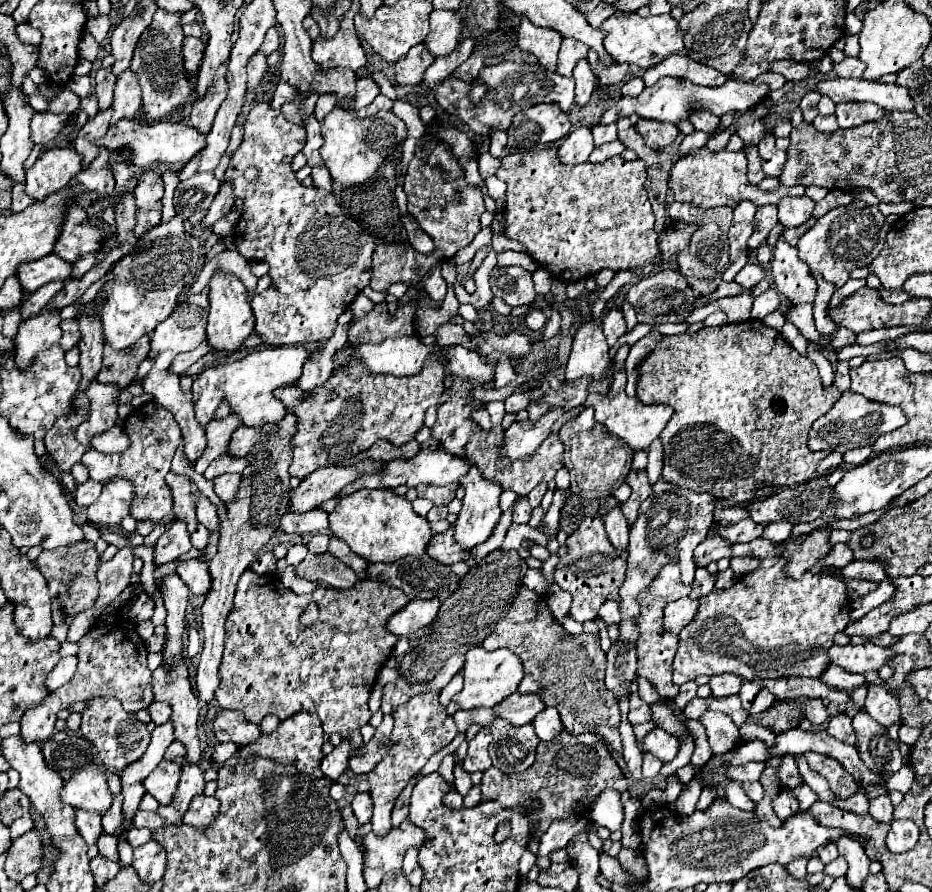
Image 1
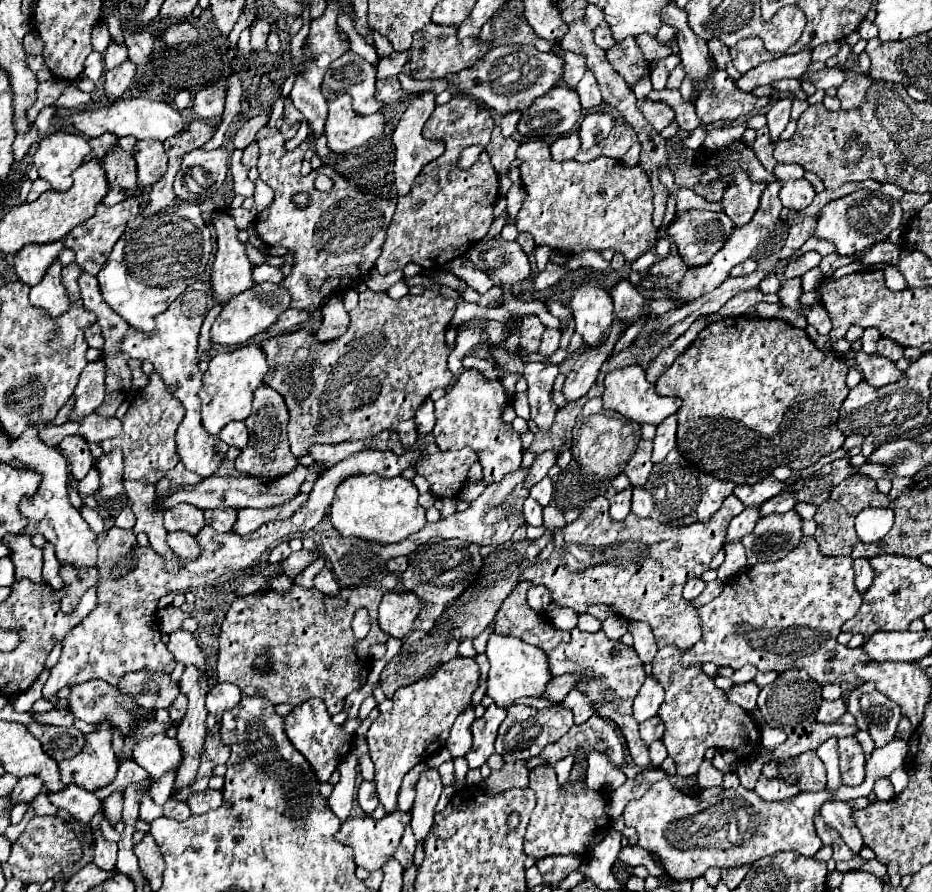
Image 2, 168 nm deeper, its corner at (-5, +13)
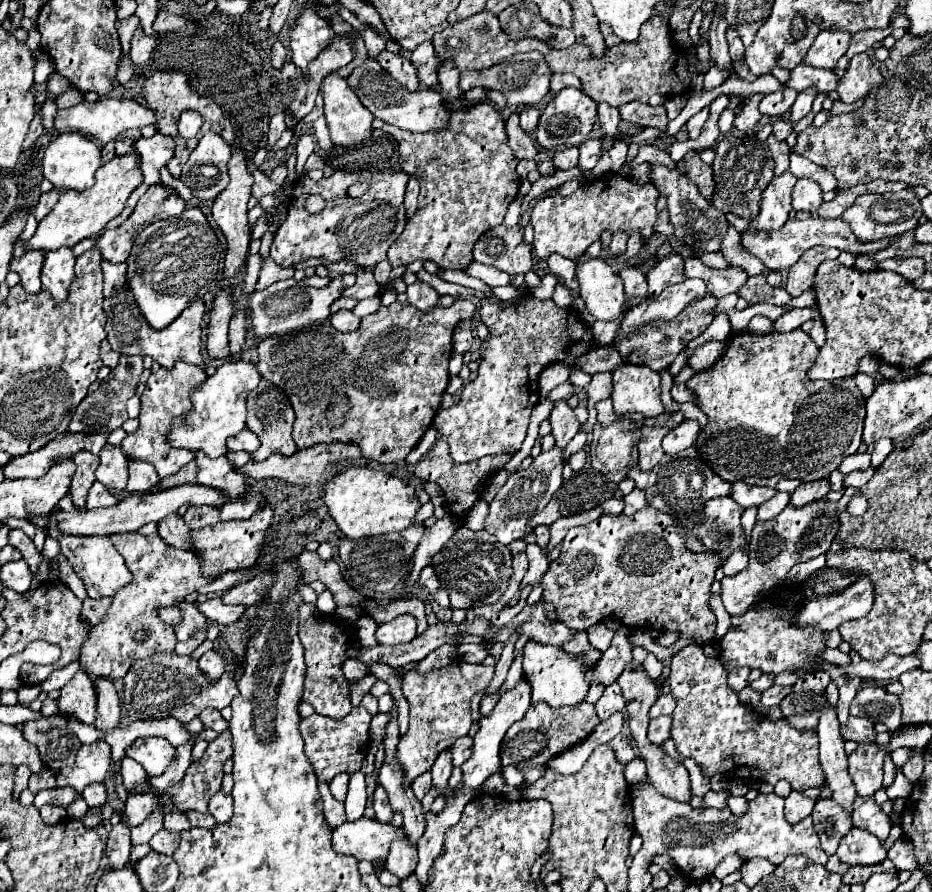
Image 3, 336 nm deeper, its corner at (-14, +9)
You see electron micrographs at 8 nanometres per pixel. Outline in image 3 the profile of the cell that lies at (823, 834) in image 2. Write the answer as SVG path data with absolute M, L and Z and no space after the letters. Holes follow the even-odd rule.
M818 799L812 811L812 819L814 829L822 841L822 849L828 855L836 853L840 837L844 837L844 833L848 833L854 827L850 811L842 809L832 799Z

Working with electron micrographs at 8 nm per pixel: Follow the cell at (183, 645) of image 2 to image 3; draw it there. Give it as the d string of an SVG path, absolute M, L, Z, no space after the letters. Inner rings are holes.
M176 601L174 605L182 611L182 621L174 627L174 631L176 631L176 637L178 637L178 639L188 639L188 637L192 635L192 631L202 629L202 627L206 627L206 625L208 625L206 617L198 611L198 605L196 605L196 603Z

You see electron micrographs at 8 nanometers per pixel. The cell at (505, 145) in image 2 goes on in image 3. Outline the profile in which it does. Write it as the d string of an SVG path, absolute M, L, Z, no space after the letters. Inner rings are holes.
M518 111L510 113L506 121L506 133L508 133L508 145L514 149L514 155L518 159L534 159L538 153L538 147L534 145L532 137L520 129L520 119Z

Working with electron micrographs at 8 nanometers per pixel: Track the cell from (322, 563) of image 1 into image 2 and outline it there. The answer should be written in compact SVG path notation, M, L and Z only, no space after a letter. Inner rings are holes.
M301 549L297 553L291 553L285 563L283 563L283 573L291 579L295 579L309 563L313 563L317 559L317 553L315 551L307 551L307 549Z

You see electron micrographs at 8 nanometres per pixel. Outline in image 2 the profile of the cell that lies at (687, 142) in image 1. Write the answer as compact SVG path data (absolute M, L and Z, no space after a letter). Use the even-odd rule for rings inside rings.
M715 69L711 85L695 101L695 113L701 125L719 125L723 121L735 121L741 115L759 111L769 103L769 97L755 97L735 89L735 83L727 73Z

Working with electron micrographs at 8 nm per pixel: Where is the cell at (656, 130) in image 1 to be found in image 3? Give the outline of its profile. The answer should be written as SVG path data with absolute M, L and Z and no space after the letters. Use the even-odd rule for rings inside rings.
M632 101L632 103L620 105L618 109L620 109L620 115L624 121L640 125L640 127L656 127L656 129L664 131L668 125L668 117L666 117L664 107L652 107L648 103Z

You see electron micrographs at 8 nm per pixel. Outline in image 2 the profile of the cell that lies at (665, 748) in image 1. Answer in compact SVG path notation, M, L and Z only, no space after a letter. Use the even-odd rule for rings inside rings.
M651 717L651 719L647 719L647 721L643 721L643 723L639 725L641 739L643 739L647 745L651 745L653 741L659 741L659 739L663 737L663 731L665 731L665 725L663 725L663 721L661 721L659 717Z

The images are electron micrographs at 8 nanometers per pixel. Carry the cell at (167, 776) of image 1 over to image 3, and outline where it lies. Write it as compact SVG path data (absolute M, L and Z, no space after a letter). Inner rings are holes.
M140 737L126 749L126 755L138 761L150 777L164 773L174 753L176 749L164 737Z

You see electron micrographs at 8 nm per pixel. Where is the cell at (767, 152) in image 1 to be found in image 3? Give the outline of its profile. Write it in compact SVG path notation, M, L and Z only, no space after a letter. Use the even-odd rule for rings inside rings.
M806 89L806 91L802 91L800 95L798 95L798 99L796 99L796 103L792 105L792 113L790 113L790 121L792 123L798 123L804 115L808 115L810 113L810 109L812 109L812 101L816 99L816 95L818 95L820 91L818 89Z

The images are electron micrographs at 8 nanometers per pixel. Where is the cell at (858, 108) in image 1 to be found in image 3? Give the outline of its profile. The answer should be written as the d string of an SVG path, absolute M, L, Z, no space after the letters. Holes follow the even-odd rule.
M860 53L852 57L850 67L846 69L844 77L840 79L836 91L840 95L840 101L854 103L858 99L864 99L872 87L882 83L882 73L876 67L876 63L868 57L868 53Z

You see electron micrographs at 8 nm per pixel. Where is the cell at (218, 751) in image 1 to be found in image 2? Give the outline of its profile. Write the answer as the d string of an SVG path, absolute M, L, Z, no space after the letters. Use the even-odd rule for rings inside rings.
M219 733L207 735L205 745L203 745L203 761L201 761L199 773L197 773L197 777L195 777L195 785L191 785L191 789L183 789L183 793L175 793L175 799L185 801L191 791L193 791L193 793L195 793L195 791L205 791L213 767L225 763L225 761L229 759L229 755L231 755L231 749L229 749L229 745L221 739Z

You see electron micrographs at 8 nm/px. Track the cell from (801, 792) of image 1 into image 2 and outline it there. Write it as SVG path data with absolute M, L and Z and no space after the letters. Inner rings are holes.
M831 737L816 749L818 757L825 764L827 775L825 789L839 789L843 785L839 769L837 743L838 739Z

